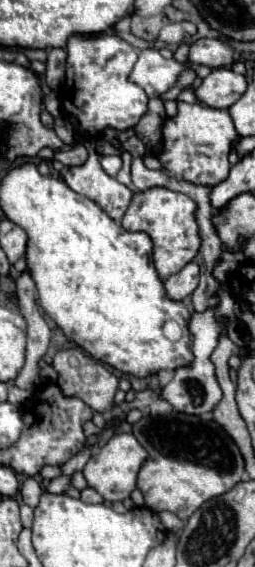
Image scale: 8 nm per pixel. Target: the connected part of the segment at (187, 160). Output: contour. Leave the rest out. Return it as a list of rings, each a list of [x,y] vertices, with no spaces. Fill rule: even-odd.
[[[179,102],[179,114],[163,122],[163,152],[159,154],[159,160],[165,166],[163,172],[199,186],[213,188],[227,180],[231,170],[227,156],[231,144],[237,138],[239,134],[235,134],[235,124],[231,122],[231,114],[227,114],[227,110],[207,108],[205,104]]]

